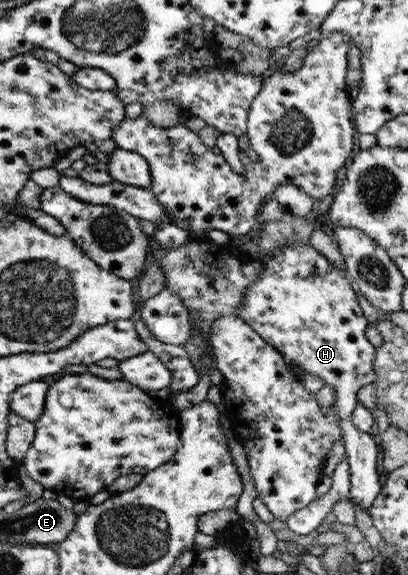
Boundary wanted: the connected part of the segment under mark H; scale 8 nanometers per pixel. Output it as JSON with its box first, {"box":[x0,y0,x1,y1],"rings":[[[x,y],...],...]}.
{"box":[238,244,383,513],"rings":[[[278,244],[275,247],[275,250],[271,252],[271,254],[267,254],[267,256],[262,257],[260,260],[261,264],[261,272],[260,275],[246,288],[246,291],[243,293],[243,298],[239,303],[240,310],[238,310],[238,317],[240,317],[246,324],[249,324],[259,335],[262,340],[266,340],[268,344],[271,344],[277,352],[280,352],[283,357],[289,357],[292,361],[295,362],[295,366],[302,369],[307,374],[312,376],[320,376],[322,380],[324,380],[324,385],[330,384],[330,386],[334,386],[334,390],[336,390],[336,400],[333,402],[334,406],[336,406],[336,410],[338,410],[338,418],[340,418],[340,430],[342,430],[342,441],[345,446],[345,453],[348,458],[349,473],[350,473],[350,492],[348,492],[348,499],[353,505],[360,507],[360,509],[366,509],[369,513],[369,507],[372,505],[378,493],[380,493],[380,489],[383,487],[380,484],[380,476],[378,475],[378,446],[373,437],[373,433],[360,431],[360,429],[356,428],[356,425],[352,423],[352,412],[354,412],[354,408],[358,406],[358,390],[361,390],[366,384],[373,384],[374,380],[376,380],[376,374],[374,373],[374,360],[376,355],[376,347],[374,347],[369,341],[368,338],[364,335],[364,331],[369,326],[368,320],[362,313],[362,308],[358,302],[358,296],[356,296],[356,287],[350,280],[348,274],[340,270],[340,268],[336,268],[326,256],[322,256],[320,252],[317,252],[312,246],[309,244]]]}

